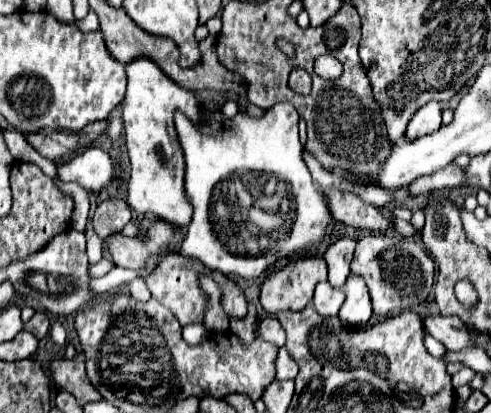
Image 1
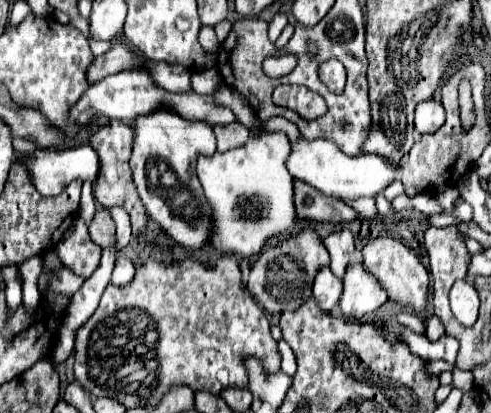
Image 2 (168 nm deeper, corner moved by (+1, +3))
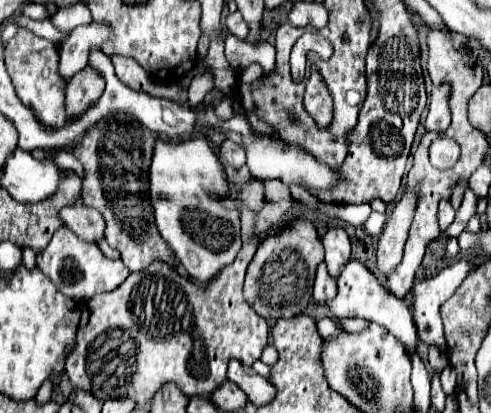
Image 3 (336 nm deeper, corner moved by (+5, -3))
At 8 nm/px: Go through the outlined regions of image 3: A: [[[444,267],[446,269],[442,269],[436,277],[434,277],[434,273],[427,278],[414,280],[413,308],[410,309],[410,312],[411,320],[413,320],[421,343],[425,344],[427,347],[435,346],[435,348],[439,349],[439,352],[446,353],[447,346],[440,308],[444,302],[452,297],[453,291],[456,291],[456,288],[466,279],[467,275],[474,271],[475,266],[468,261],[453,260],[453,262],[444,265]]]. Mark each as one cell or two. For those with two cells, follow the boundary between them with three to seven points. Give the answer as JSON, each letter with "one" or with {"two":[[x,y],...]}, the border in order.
{"A":"one"}

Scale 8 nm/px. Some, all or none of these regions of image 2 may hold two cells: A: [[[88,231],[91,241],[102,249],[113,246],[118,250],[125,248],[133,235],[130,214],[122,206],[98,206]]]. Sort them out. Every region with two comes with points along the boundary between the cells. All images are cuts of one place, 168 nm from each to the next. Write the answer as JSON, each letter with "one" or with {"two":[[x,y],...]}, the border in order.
{"A":{"two":[[107,208],[110,219],[114,224],[115,245]]}}

